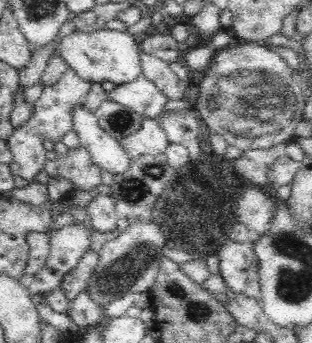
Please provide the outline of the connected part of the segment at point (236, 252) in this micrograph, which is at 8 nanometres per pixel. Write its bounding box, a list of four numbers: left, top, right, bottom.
[218,241,261,300]

